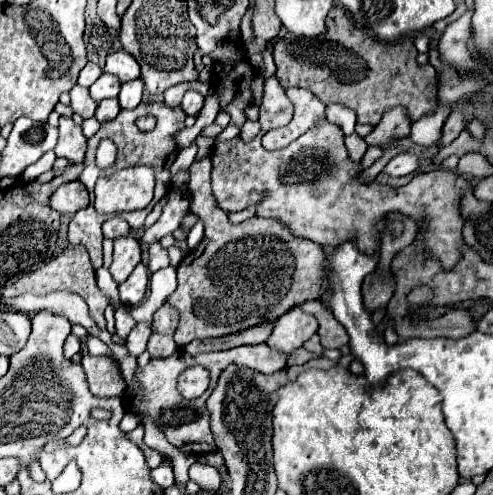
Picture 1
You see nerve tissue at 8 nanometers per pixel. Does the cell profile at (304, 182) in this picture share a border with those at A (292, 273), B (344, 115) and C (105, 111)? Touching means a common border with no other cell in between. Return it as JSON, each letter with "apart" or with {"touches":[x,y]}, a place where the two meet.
{"A":{"touches":[290,229]},"B":{"touches":[336,125]},"C":"apart"}

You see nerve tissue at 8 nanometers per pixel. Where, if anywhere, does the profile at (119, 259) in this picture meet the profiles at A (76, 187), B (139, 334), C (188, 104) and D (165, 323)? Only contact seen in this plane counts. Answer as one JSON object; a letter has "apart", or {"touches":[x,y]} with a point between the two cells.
{"A":"apart","B":"apart","C":"apart","D":"apart"}

